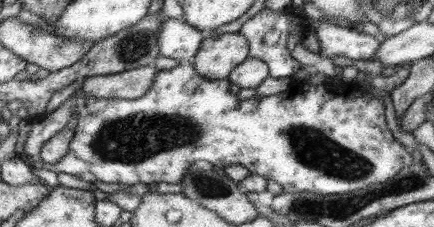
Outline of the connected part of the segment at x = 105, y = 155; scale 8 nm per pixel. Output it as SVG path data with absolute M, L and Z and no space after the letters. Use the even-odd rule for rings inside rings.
M183 61L174 69L159 70L158 76L155 79L154 87L147 92L145 96L139 97L135 100L116 100L115 98L95 98L93 96L85 96L84 91L78 90L59 106L53 112L49 112L45 119L39 123L32 123L33 128L27 135L25 147L23 147L23 156L27 157L32 163L32 168L49 169L55 173L69 173L75 175L83 181L94 183L102 181L103 183L123 183L125 186L132 187L136 190L146 189L149 183L179 183L186 175L186 170L191 168L195 161L209 161L215 168L225 168L228 165L245 165L250 173L255 173L266 177L271 181L277 181L283 187L285 193L301 193L303 191L311 191L311 193L323 193L327 195L341 194L354 192L361 188L371 187L373 184L381 184L384 181L394 179L403 171L403 168L415 163L414 155L404 147L390 131L387 122L385 121L385 105L381 98L376 98L367 92L367 89L361 85L349 84L343 88L333 87L327 84L319 86L305 83L305 97L303 93L293 93L288 90L289 99L285 97L285 92L277 93L270 96L255 95L249 99L240 100L235 94L229 90L231 83L228 79L220 81L210 81L210 79L203 78L199 75L198 71L192 65L191 61ZM77 114L77 127L75 127L75 135L71 139L69 145L69 152L57 163L47 163L41 157L42 148L45 143L52 139L54 135L61 132L69 118Z

